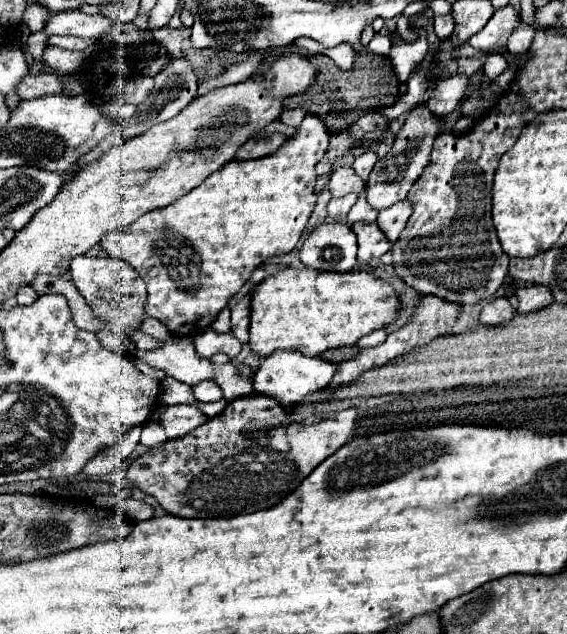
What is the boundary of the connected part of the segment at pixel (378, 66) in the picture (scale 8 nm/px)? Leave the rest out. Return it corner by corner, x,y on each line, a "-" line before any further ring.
359,53
349,71
339,69
325,55
317,55
317,57
311,57
311,59
315,61
315,65
321,71
319,77
317,77
317,83
307,91
307,95
289,97
285,101
285,107
287,109
303,107
307,113
319,115
325,125
339,125
339,129
335,133
331,131
331,135
347,131
361,115
373,111
379,105
393,105
397,101
397,97
399,97
399,81
397,81
397,75
393,71
393,65
391,65
389,57
371,55
371,53

